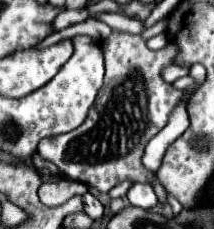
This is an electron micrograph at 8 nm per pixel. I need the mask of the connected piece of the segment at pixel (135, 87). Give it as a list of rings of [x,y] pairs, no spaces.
[[[113,31],[113,35],[109,39],[105,39],[101,47],[105,53],[105,83],[95,99],[85,123],[69,133],[41,139],[37,151],[43,159],[55,163],[59,167],[59,171],[63,175],[67,175],[69,179],[87,183],[101,193],[107,193],[121,181],[129,179],[133,183],[151,183],[159,197],[159,203],[167,203],[167,193],[165,193],[163,185],[157,181],[155,173],[151,173],[143,167],[141,155],[145,151],[145,143],[149,143],[149,139],[153,139],[153,135],[157,135],[157,131],[161,131],[161,127],[165,127],[169,113],[173,111],[173,107],[177,105],[177,101],[181,99],[183,93],[179,89],[175,89],[173,85],[165,83],[163,77],[157,73],[157,51],[147,49],[141,35]]]

